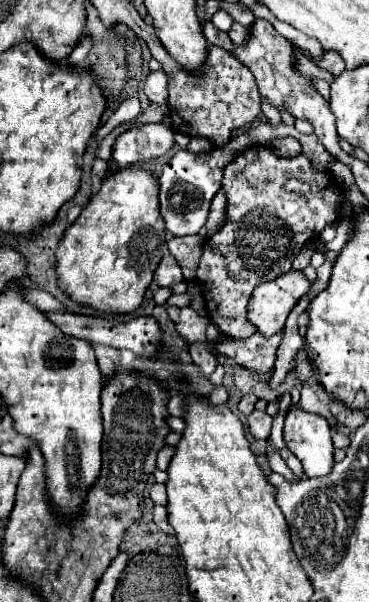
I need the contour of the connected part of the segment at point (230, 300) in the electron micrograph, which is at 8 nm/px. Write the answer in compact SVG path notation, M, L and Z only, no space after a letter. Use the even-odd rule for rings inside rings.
M251 146L237 154L223 170L223 192L227 198L227 222L213 238L205 240L203 256L197 268L197 282L203 290L209 320L217 324L225 336L247 338L255 334L253 326L249 326L245 318L251 292L259 284L275 280L277 276L291 270L291 262L301 252L301 248L311 238L317 238L325 226L337 220L337 208L343 196L333 176L315 170L305 154L295 158L281 158L269 146Z

